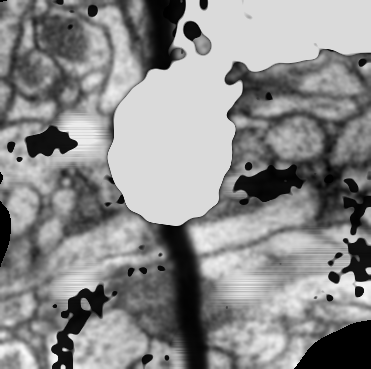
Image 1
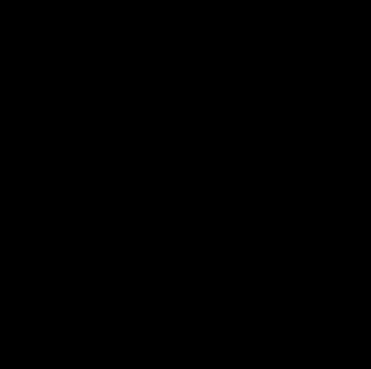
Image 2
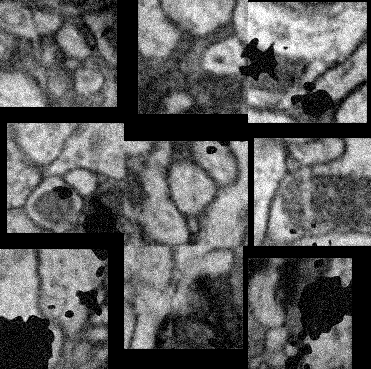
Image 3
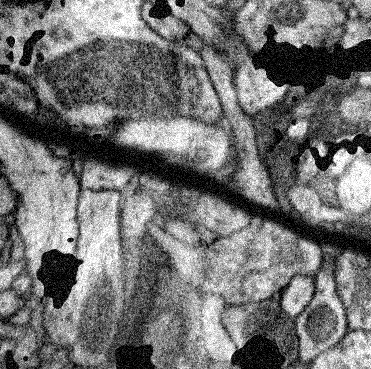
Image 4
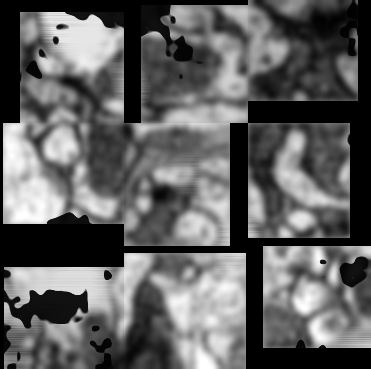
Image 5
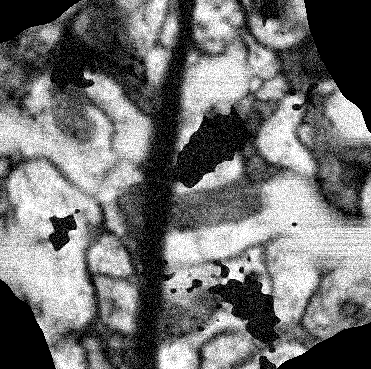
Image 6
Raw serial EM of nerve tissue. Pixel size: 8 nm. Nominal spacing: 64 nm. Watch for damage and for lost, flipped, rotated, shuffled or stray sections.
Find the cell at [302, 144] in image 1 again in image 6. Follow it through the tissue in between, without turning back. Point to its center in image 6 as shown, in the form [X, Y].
[108, 256]

